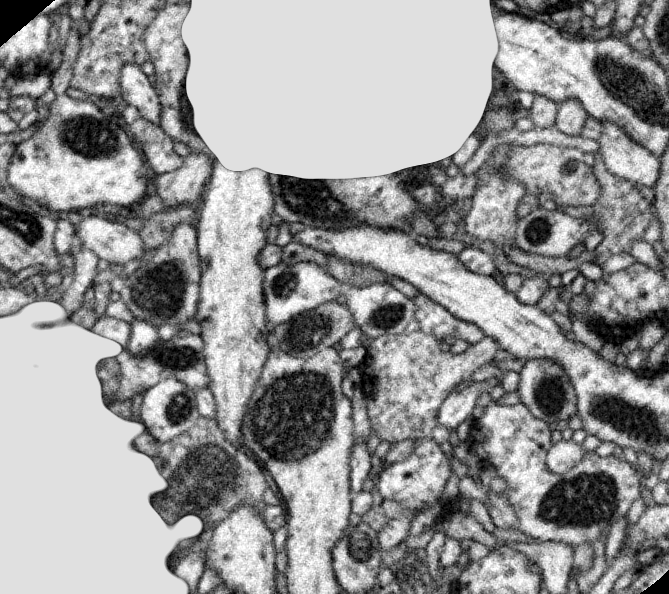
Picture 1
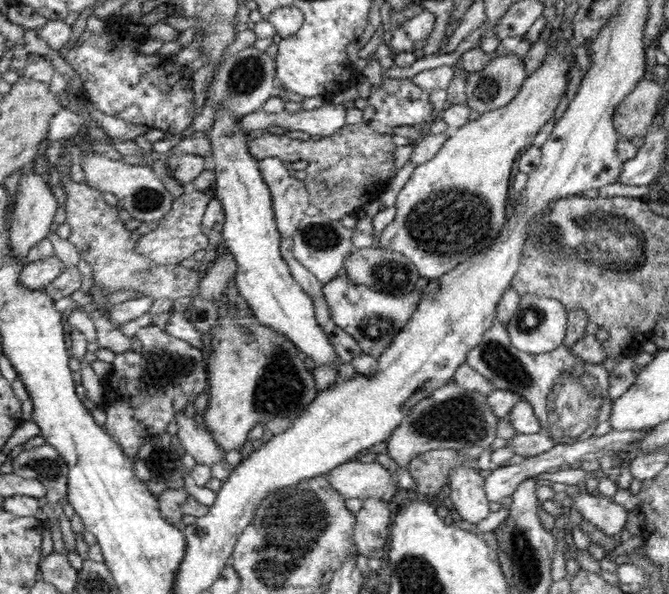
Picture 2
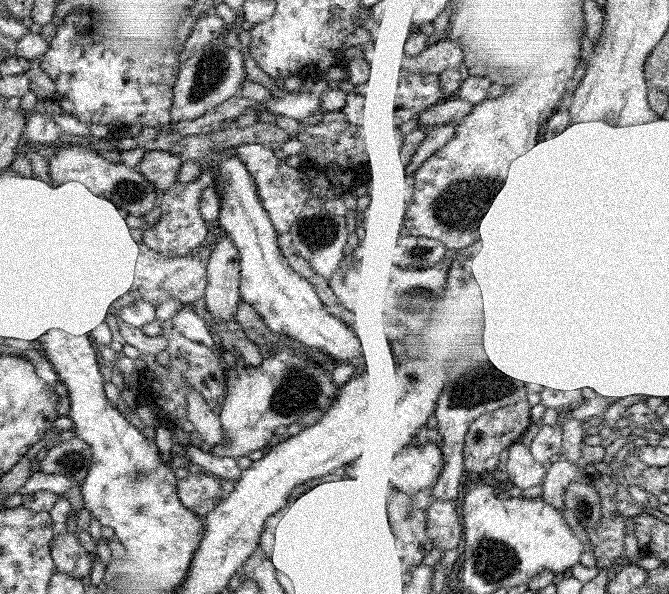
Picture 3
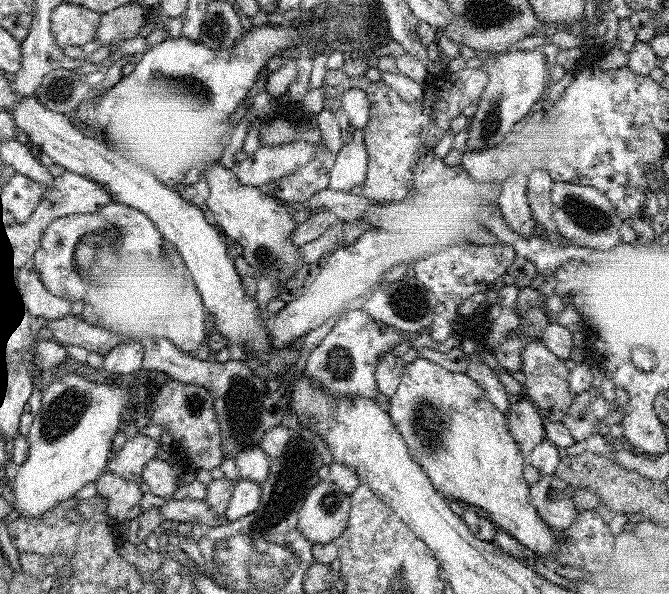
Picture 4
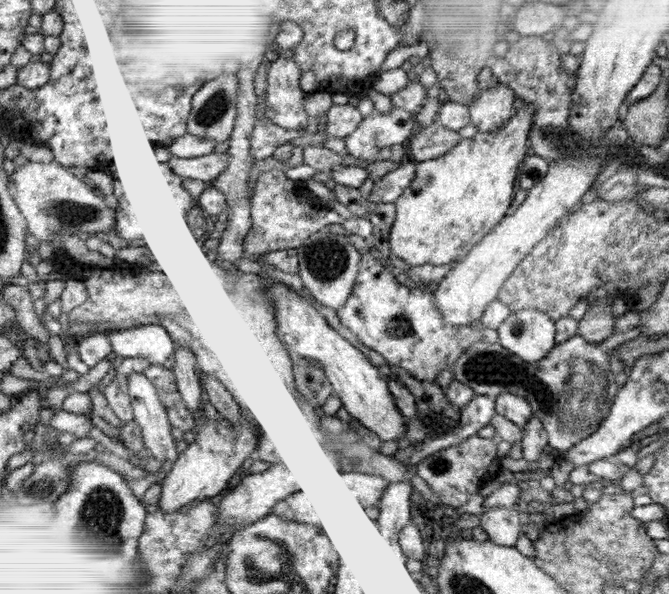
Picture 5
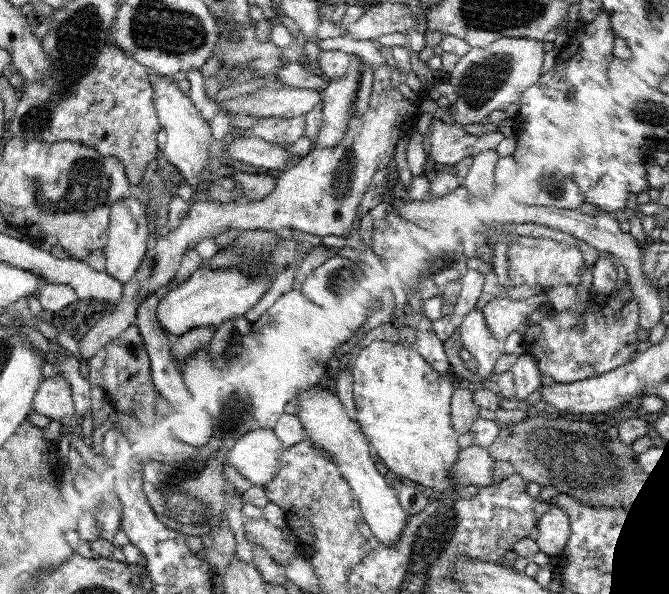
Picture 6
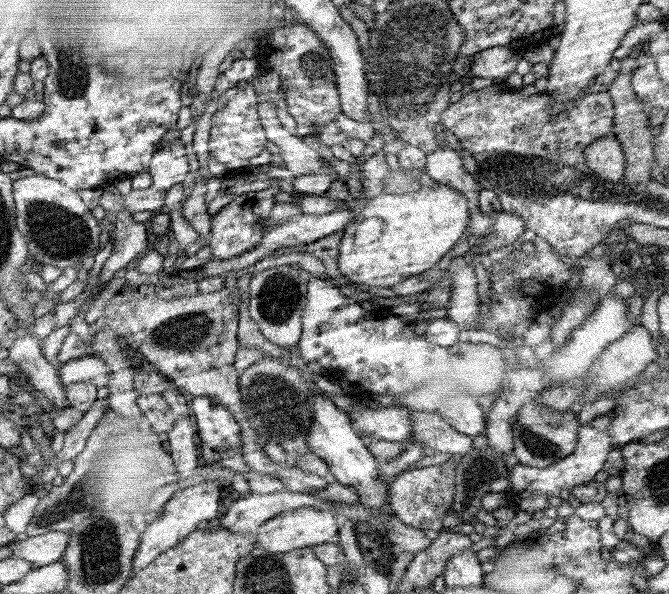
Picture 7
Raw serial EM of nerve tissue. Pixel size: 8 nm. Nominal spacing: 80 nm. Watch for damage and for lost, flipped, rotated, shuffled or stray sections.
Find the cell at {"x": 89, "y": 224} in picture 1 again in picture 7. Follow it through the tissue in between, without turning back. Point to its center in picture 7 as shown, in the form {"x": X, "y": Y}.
{"x": 461, "y": 570}

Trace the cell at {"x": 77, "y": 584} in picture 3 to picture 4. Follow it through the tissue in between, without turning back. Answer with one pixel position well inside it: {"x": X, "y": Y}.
{"x": 70, "y": 26}

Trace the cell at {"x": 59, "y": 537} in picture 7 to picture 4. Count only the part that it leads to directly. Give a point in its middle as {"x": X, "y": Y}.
{"x": 193, "y": 18}

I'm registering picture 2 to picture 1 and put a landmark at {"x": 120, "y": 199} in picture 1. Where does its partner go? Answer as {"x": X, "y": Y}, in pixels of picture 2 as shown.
{"x": 431, "y": 507}

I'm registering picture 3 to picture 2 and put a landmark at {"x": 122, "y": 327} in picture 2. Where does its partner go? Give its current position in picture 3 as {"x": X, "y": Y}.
{"x": 142, "y": 327}

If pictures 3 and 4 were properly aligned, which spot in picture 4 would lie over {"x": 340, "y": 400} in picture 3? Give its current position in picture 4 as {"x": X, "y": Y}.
{"x": 258, "y": 303}

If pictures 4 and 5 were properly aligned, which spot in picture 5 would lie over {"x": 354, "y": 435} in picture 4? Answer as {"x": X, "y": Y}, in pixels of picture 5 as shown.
{"x": 461, "y": 306}

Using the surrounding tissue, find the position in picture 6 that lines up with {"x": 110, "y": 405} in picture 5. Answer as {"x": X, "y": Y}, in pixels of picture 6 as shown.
{"x": 283, "y": 66}

